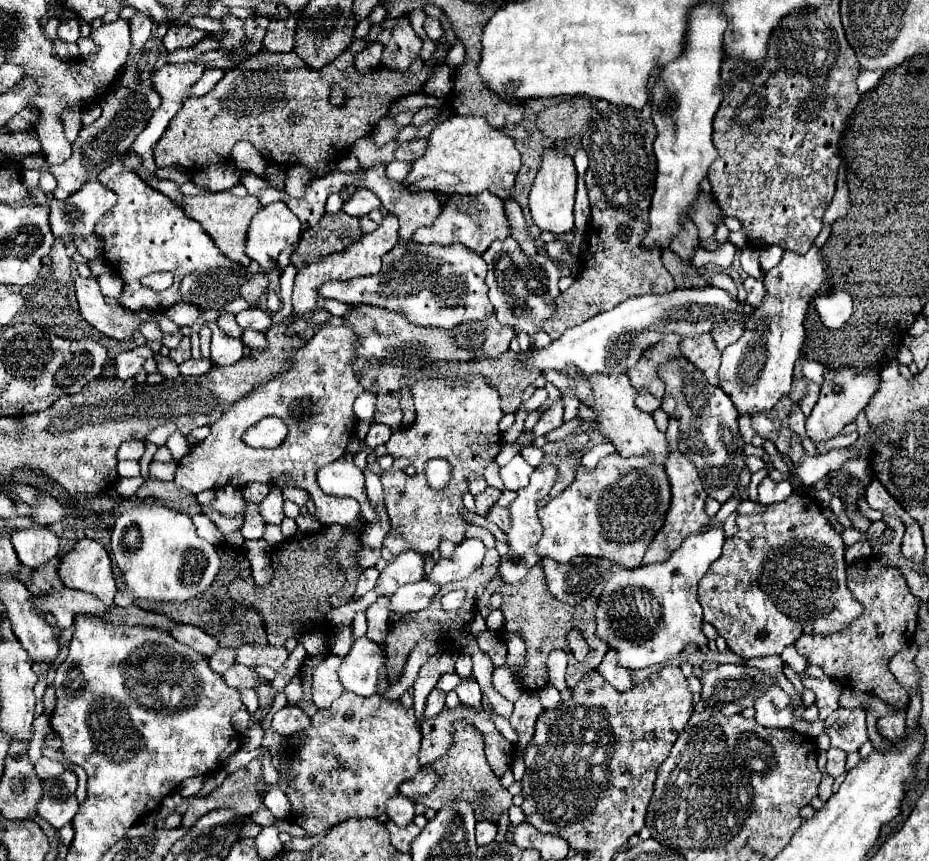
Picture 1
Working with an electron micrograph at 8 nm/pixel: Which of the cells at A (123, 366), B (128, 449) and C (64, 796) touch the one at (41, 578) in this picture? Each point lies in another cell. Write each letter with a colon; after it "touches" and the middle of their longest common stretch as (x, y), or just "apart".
A: apart
B: apart
C: apart

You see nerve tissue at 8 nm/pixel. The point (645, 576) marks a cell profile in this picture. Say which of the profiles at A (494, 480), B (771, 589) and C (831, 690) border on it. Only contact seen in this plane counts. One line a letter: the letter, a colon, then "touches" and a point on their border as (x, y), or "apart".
A: apart
B: touches (702, 577)
C: apart

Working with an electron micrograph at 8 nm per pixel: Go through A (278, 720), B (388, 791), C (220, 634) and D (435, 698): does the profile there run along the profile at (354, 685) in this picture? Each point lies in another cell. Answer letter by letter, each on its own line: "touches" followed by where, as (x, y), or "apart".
A: apart
B: touches (358, 695)
C: apart
D: apart

